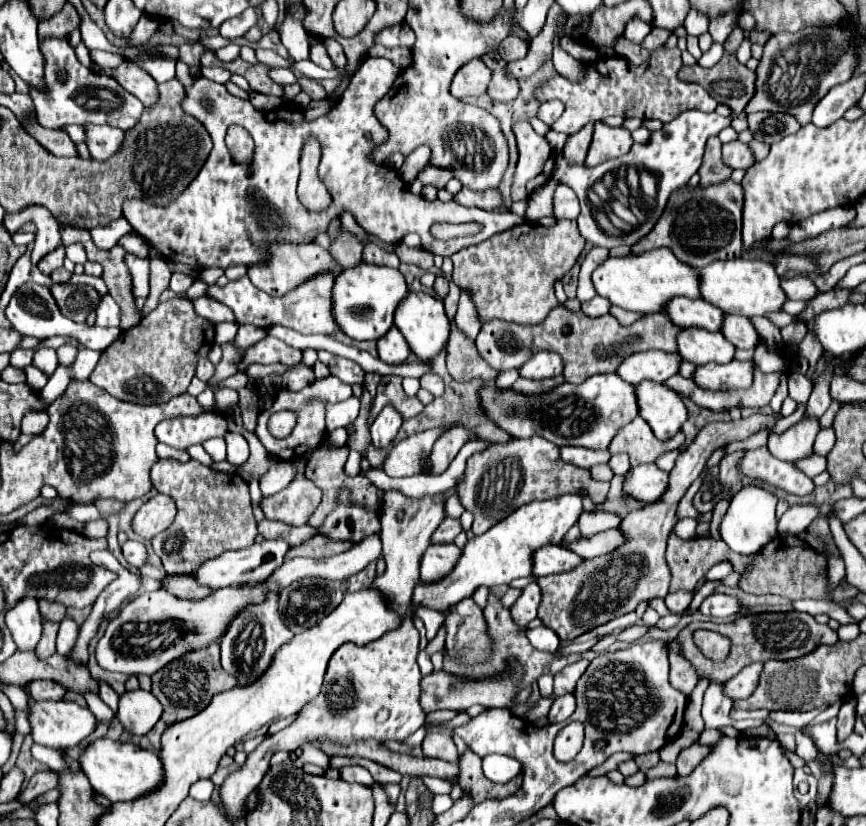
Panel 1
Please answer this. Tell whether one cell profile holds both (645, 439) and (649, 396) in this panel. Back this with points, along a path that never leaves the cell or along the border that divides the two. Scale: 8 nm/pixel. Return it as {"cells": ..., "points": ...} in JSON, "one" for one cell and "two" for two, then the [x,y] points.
{"cells":"two","points":[[638,415],[649,424],[659,440],[668,440],[675,436],[677,432],[682,431]]}

